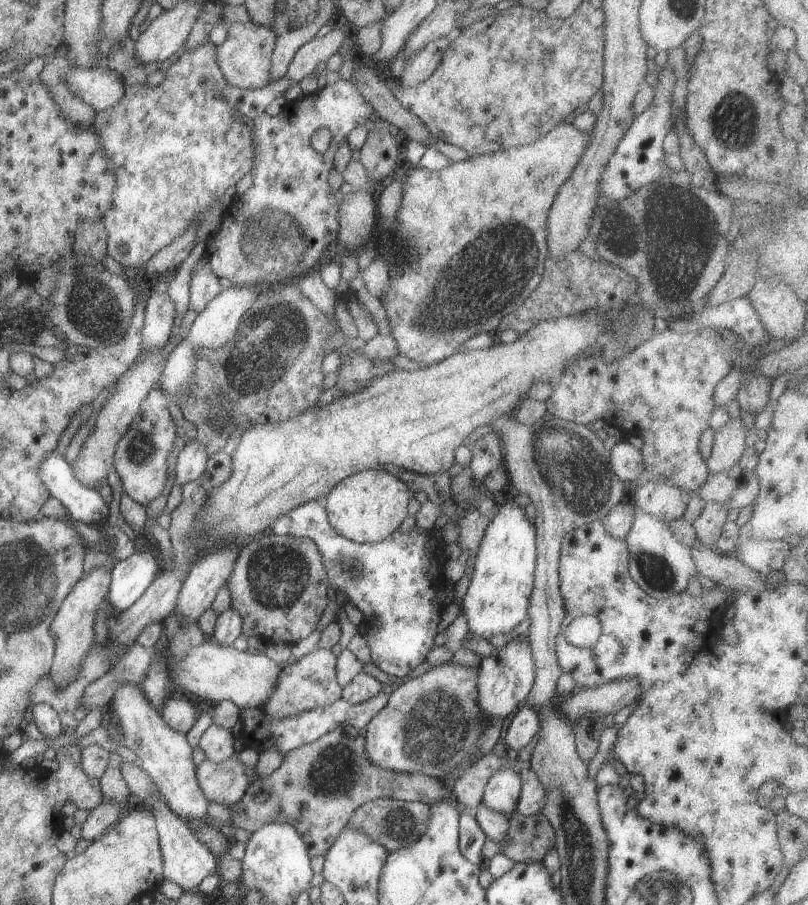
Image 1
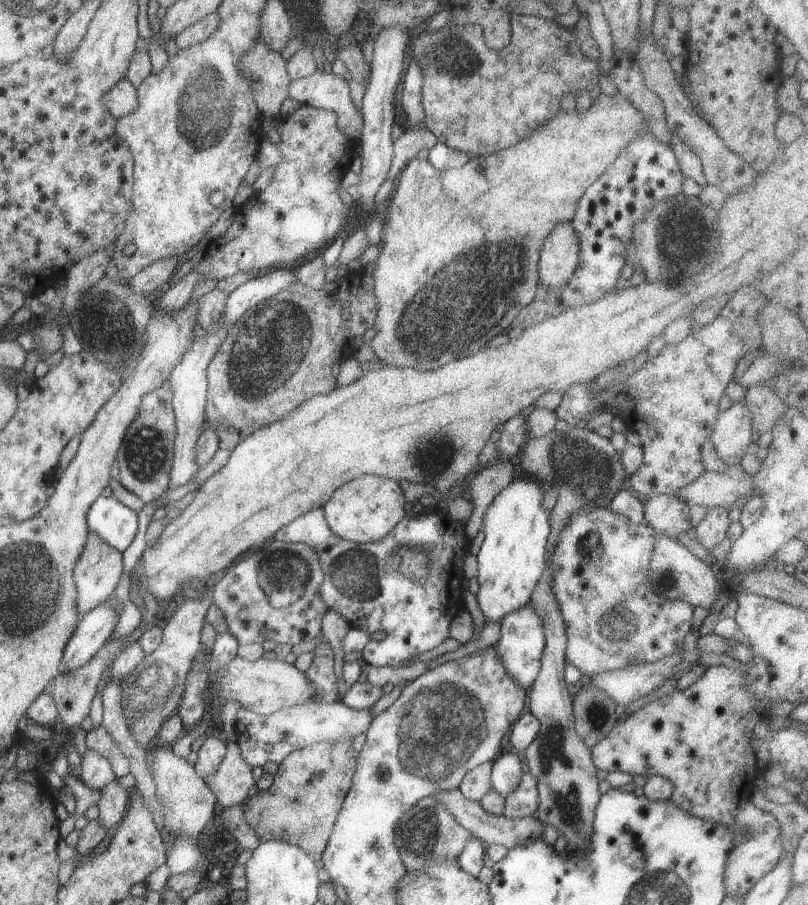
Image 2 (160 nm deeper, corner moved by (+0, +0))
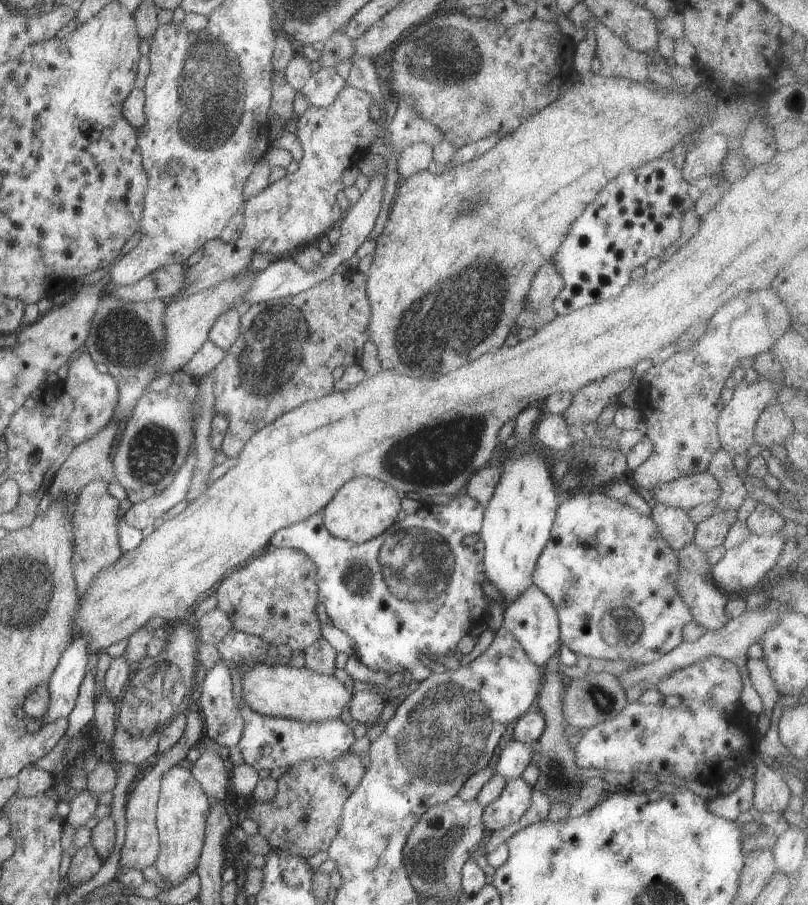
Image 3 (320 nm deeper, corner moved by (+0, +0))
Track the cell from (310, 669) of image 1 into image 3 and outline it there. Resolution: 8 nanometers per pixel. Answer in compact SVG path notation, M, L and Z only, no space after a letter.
M288 547L266 549L225 576L215 595L218 608L229 616L234 630L259 636L269 645L286 644L304 654L304 667L334 675L337 650L321 636L322 624L315 609L319 603L316 569L302 551Z

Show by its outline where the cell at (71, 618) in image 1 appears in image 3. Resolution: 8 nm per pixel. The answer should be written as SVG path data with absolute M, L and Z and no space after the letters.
M93 480L89 482L77 496L77 502L73 506L72 532L73 532L73 567L74 580L77 590L83 595L93 580L106 567L122 556L119 545L119 519L121 518L119 500L108 493L108 483L105 480Z

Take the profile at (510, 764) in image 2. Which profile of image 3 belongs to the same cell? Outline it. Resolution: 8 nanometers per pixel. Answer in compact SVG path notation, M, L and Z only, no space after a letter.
M516 740L510 741L497 756L495 772L506 780L522 776L524 770L531 768L534 763L532 756L536 749L533 745Z

